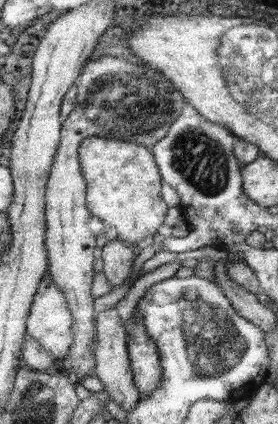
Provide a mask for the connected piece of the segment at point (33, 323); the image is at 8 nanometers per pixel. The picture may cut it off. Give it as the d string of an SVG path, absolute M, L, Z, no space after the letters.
M46 276L28 317L27 335L35 338L55 358L61 359L69 355L76 340L73 322L65 295L59 285Z

